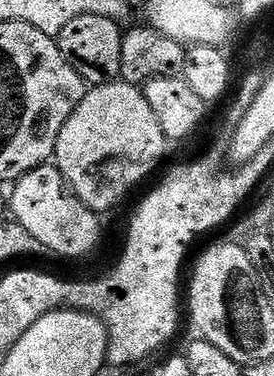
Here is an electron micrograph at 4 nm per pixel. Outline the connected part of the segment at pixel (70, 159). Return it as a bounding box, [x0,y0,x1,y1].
[54,82,170,190]

